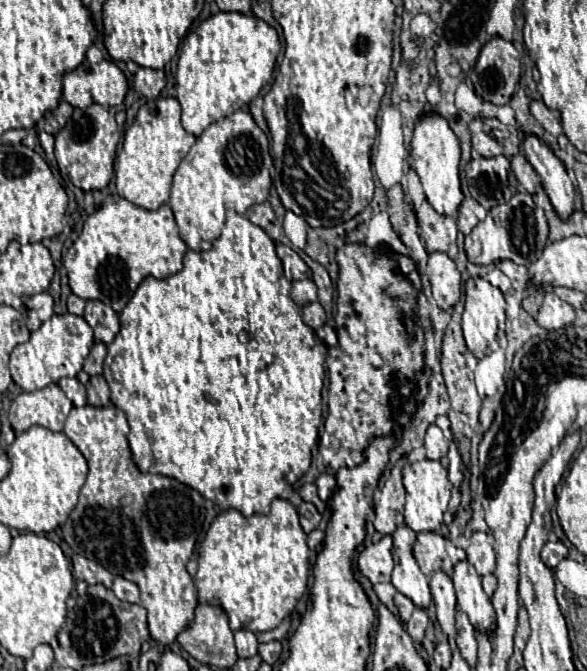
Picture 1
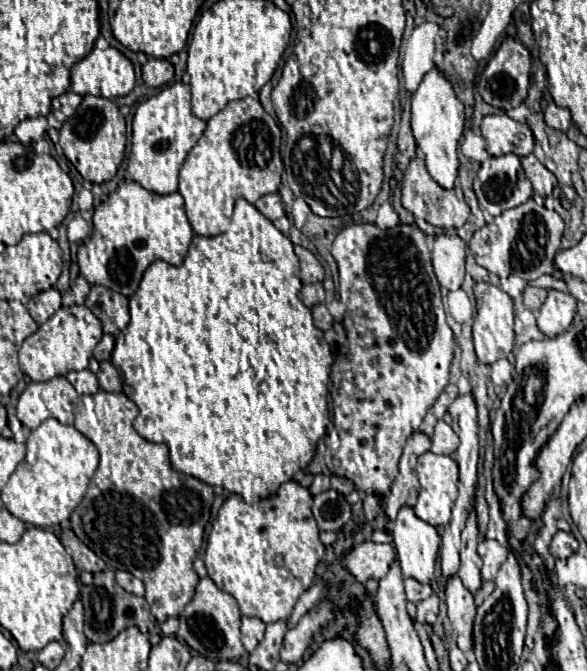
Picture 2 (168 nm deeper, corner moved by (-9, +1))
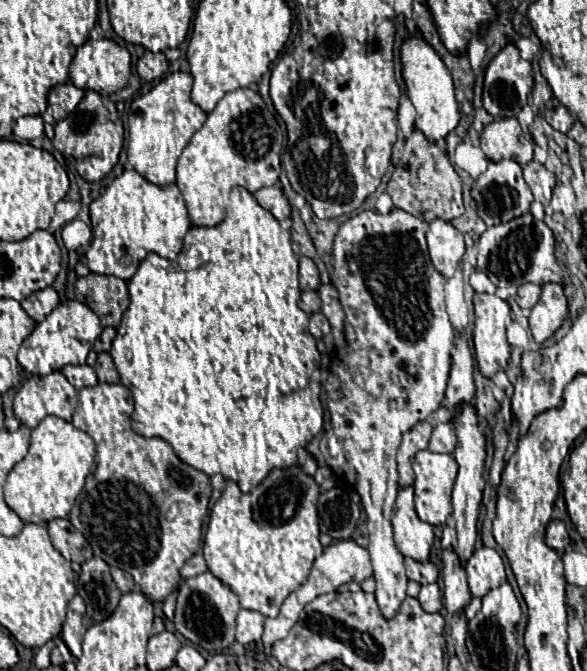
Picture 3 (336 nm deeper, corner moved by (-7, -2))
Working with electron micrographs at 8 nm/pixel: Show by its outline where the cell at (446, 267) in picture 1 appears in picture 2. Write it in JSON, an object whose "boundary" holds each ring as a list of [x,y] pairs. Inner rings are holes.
{"boundary":[[[437,235],[431,259],[441,287],[449,291],[459,289],[465,277],[465,241],[457,235]]]}

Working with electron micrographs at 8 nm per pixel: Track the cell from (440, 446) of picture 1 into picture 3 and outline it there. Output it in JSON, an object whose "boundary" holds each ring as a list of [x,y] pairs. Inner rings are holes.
{"boundary":[[[453,422],[447,424],[435,424],[431,440],[429,440],[429,450],[431,452],[443,452],[443,454],[453,454],[457,446],[457,436],[455,436],[455,426]]]}

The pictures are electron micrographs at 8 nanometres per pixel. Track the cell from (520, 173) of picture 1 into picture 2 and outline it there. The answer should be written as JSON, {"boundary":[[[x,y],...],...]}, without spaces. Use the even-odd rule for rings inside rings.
{"boundary":[[[527,155],[521,159],[521,165],[525,169],[527,179],[533,183],[535,193],[539,193],[541,197],[547,197],[552,194],[554,187],[557,185],[557,179],[551,171],[537,161],[535,155]]]}

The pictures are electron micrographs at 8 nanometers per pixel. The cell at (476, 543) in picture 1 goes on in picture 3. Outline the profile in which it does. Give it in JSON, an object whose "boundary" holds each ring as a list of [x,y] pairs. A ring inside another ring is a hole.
{"boundary":[[[487,546],[473,552],[465,570],[471,594],[477,598],[483,598],[485,592],[489,592],[489,588],[497,588],[497,584],[505,582],[503,560],[497,554],[497,550]]]}

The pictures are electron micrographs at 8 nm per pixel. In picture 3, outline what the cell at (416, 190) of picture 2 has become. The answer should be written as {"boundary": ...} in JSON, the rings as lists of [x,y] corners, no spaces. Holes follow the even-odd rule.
{"boundary":[[[417,130],[405,142],[403,156],[395,166],[395,172],[387,184],[387,192],[399,210],[412,215],[415,214],[414,210],[421,210],[419,218],[425,222],[433,222],[435,218],[451,222],[465,212],[461,198],[461,178],[453,170],[445,148],[429,144],[429,140],[425,140],[425,136],[421,136],[421,132]]]}

